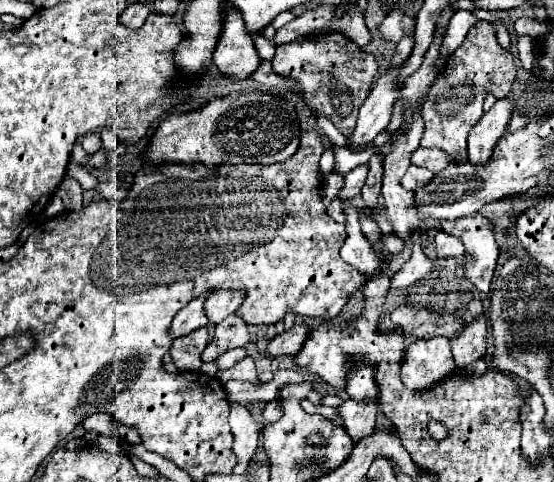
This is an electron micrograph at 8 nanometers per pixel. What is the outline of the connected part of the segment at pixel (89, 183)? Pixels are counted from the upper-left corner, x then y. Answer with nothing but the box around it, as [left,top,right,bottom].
[67,162,98,190]

